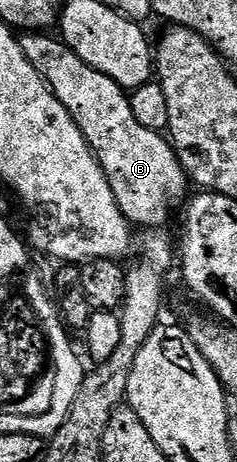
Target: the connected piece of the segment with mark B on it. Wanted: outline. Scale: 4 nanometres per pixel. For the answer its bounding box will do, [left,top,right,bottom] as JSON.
[22,35,189,227]

